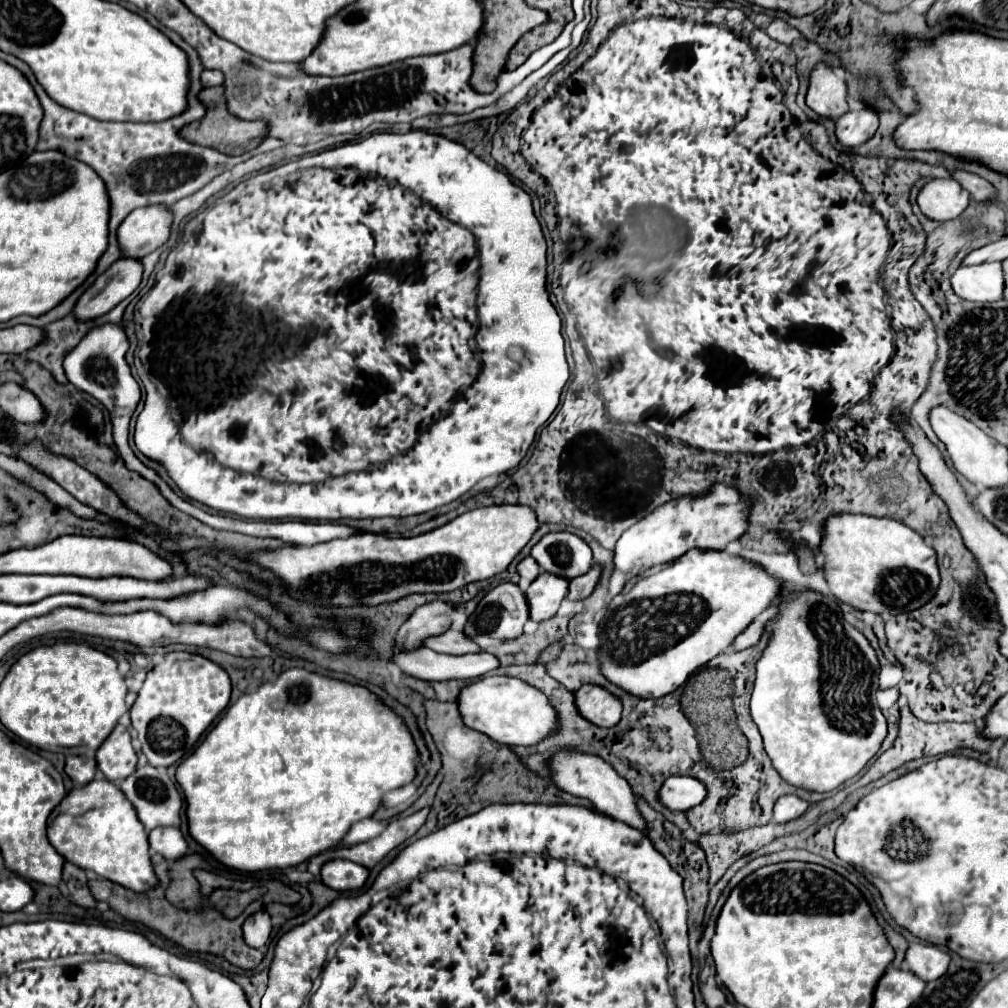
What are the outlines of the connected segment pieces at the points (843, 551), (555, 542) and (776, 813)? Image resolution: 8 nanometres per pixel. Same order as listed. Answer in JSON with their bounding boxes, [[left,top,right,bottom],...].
[[815,513,939,615],[531,531,593,579],[773,793,809,823]]

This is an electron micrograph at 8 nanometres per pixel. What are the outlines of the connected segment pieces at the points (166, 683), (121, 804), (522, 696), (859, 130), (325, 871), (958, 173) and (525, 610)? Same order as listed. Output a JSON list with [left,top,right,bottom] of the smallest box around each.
[[129,651,231,767],[47,779,157,893],[457,677,557,745],[837,103,879,147],[321,859,369,891],[951,169,995,201],[465,583,529,639]]

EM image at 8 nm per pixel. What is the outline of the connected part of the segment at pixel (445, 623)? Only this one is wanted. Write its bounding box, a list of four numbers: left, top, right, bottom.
[395,601,453,651]

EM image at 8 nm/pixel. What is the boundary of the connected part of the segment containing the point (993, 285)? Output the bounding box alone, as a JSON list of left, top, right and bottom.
[951,263,1003,303]

